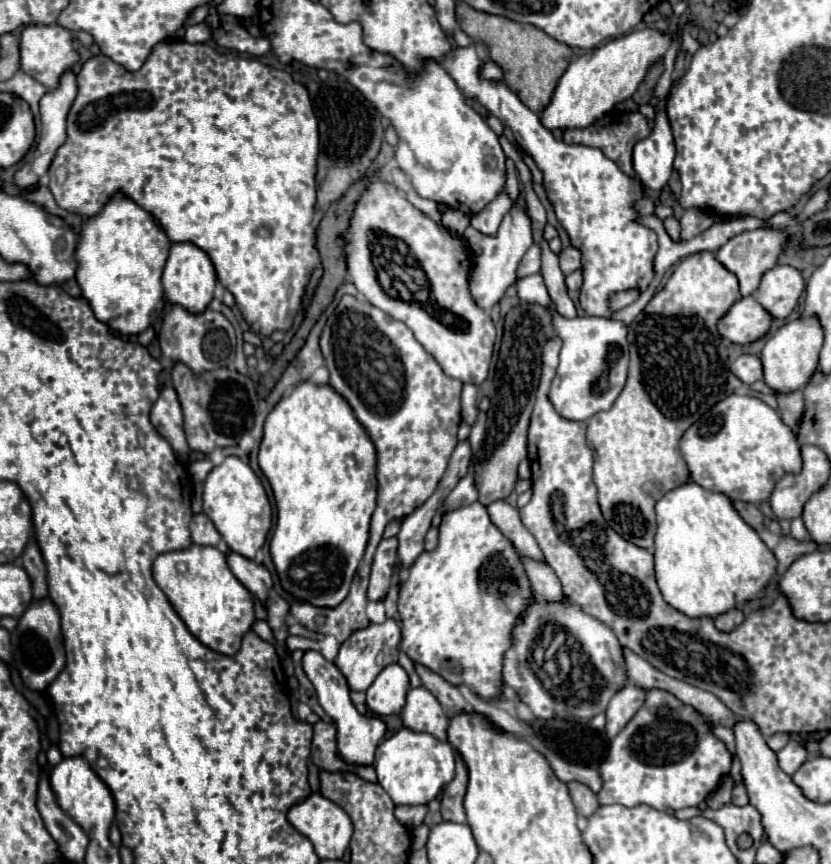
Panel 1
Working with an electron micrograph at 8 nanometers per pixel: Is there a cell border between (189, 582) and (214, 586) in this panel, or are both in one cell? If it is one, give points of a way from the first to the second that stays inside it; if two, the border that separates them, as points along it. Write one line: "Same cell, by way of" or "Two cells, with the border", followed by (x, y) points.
Same cell, by way of (202, 581)

